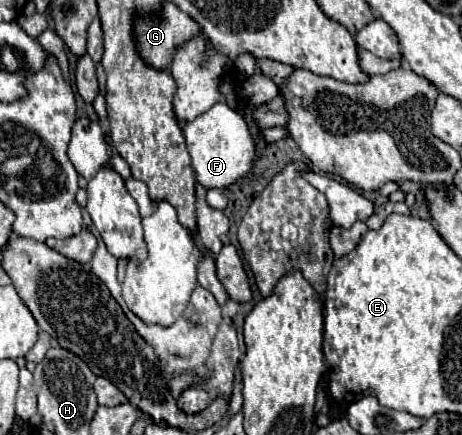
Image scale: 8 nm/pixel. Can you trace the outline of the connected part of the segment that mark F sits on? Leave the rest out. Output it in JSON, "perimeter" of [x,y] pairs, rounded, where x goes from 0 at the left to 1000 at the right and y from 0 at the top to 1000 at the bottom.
{"perimeter":[[[470,234],[457,253],[435,262],[431,271],[405,280],[396,290],[400,326],[405,326],[405,349],[413,359],[413,382],[422,395],[422,414],[444,432],[474,432],[483,441],[496,437],[513,414],[526,414],[552,368],[552,326],[539,303],[539,290],[530,271],[496,248],[487,234]]]}

